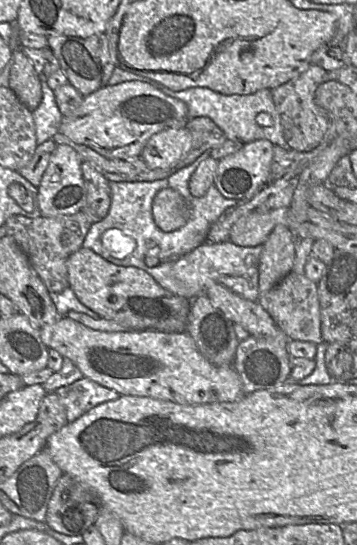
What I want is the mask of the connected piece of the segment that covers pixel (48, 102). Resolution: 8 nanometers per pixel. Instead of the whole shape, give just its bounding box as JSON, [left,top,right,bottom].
[32,81,62,145]

